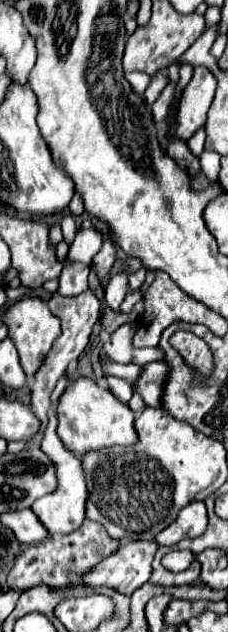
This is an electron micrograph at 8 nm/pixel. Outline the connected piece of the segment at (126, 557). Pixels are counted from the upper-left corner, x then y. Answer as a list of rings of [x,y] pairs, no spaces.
[[[124,542],[114,554],[92,566],[84,576],[84,586],[110,586],[126,596],[152,576],[152,560],[158,548],[154,542]]]

